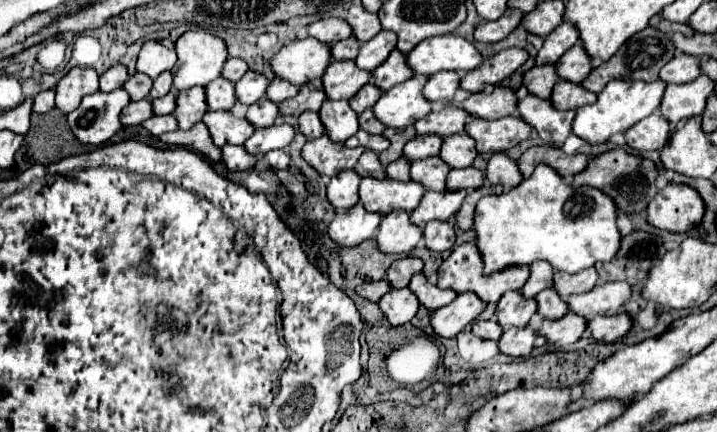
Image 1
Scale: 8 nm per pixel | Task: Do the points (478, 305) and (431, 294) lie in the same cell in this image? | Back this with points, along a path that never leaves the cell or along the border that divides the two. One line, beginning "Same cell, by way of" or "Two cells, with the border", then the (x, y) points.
Two cells, with the border (431, 312), (440, 309), (444, 305), (449, 305), (459, 294)

